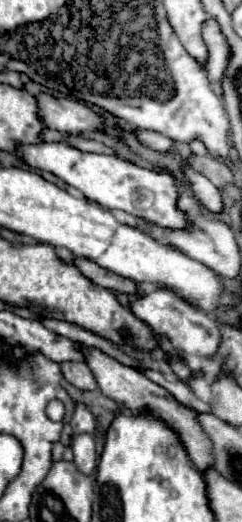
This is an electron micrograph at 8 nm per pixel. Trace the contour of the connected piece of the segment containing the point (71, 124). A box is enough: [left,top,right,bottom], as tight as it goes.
[34,92,102,134]

